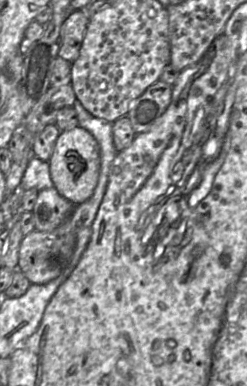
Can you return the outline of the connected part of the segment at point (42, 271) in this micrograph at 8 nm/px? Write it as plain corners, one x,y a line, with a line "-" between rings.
70,217
50,232
40,232
34,229
21,241
17,269
31,284
46,284
65,271
72,258
75,243
75,222

